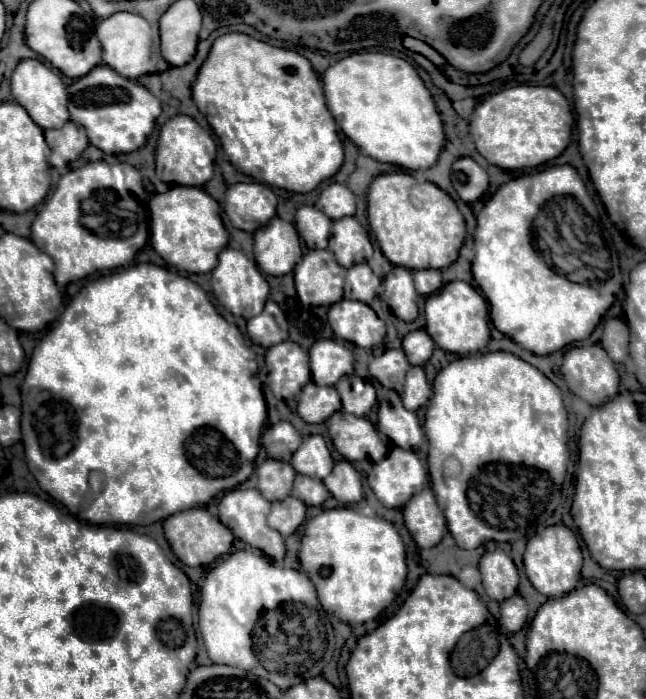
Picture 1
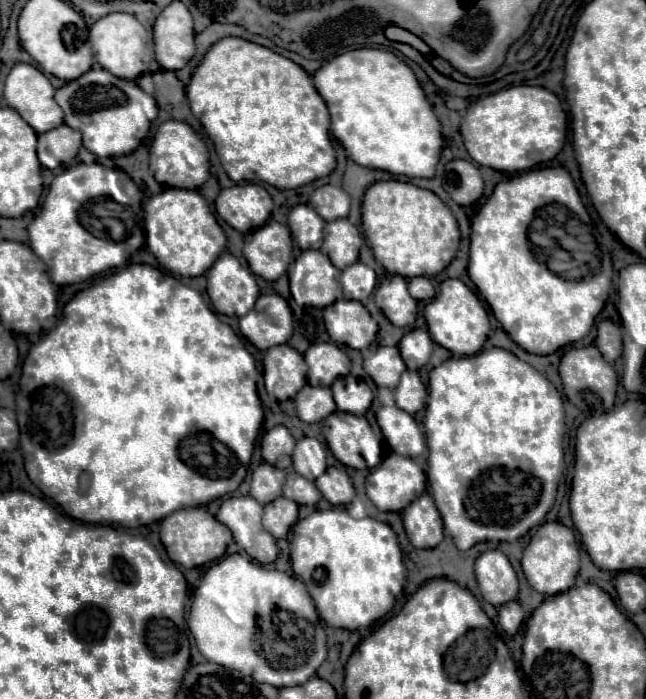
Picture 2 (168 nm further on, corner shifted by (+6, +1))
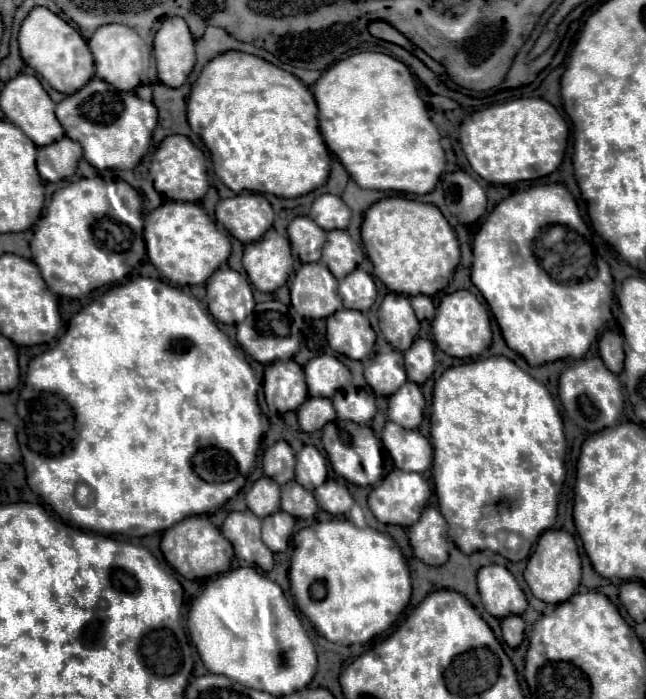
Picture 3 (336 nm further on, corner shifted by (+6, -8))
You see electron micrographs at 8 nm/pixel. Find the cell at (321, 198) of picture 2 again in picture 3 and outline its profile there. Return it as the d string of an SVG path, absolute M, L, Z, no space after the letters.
M321 194L311 210L309 210L309 218L321 226L323 230L345 230L349 226L349 218L351 218L351 210L345 206L345 202L335 196L335 194Z

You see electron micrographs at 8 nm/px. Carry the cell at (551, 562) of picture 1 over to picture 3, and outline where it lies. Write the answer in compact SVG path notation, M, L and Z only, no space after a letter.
M545 530L537 542L535 552L527 562L525 580L531 592L547 604L559 604L565 602L569 596L573 596L581 582L581 558L577 550L575 560L575 538L565 530Z

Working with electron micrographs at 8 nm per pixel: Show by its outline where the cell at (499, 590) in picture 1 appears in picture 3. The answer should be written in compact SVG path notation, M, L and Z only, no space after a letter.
M489 564L477 574L479 594L485 610L497 618L509 614L523 614L527 610L527 598L517 584L515 576L499 564Z

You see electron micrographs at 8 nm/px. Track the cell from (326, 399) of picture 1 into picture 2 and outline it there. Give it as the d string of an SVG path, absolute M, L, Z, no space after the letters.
M305 385L295 397L295 411L301 421L317 423L335 411L333 395L329 387L311 387Z

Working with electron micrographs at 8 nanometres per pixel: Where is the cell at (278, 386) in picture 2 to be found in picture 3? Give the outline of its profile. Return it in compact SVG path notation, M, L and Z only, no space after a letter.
M277 360L269 364L265 368L263 388L267 404L275 408L279 414L297 410L307 398L303 368L293 360Z

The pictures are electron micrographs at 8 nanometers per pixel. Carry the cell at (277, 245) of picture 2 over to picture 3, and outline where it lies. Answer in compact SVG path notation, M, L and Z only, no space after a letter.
M271 228L261 240L245 246L243 268L259 292L275 292L293 270L289 240Z

